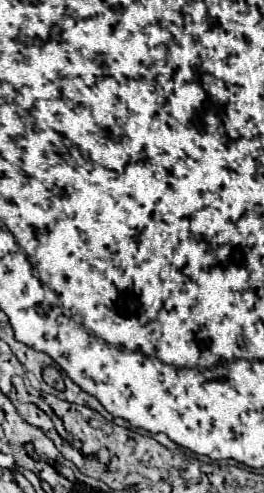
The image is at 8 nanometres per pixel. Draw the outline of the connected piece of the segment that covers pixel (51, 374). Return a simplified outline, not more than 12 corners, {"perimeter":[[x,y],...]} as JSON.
{"perimeter":[[53,365],[43,369],[43,381],[47,385],[65,389],[59,369]]}

